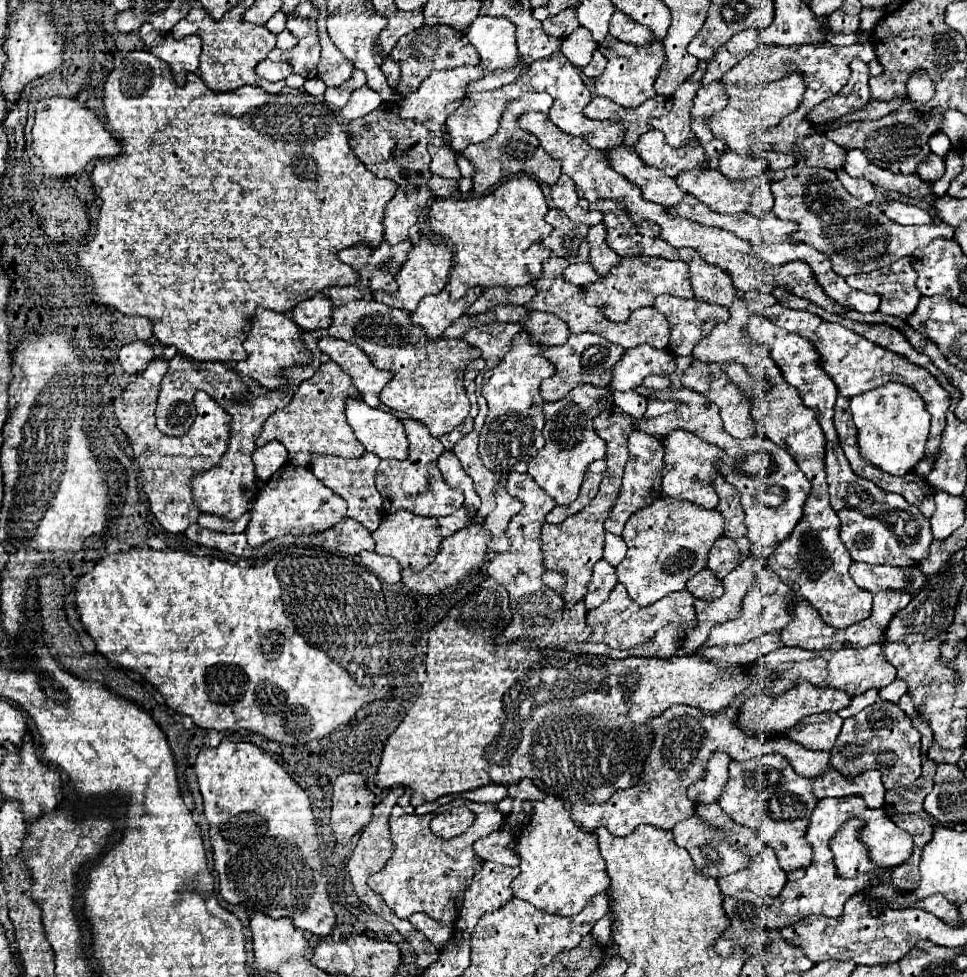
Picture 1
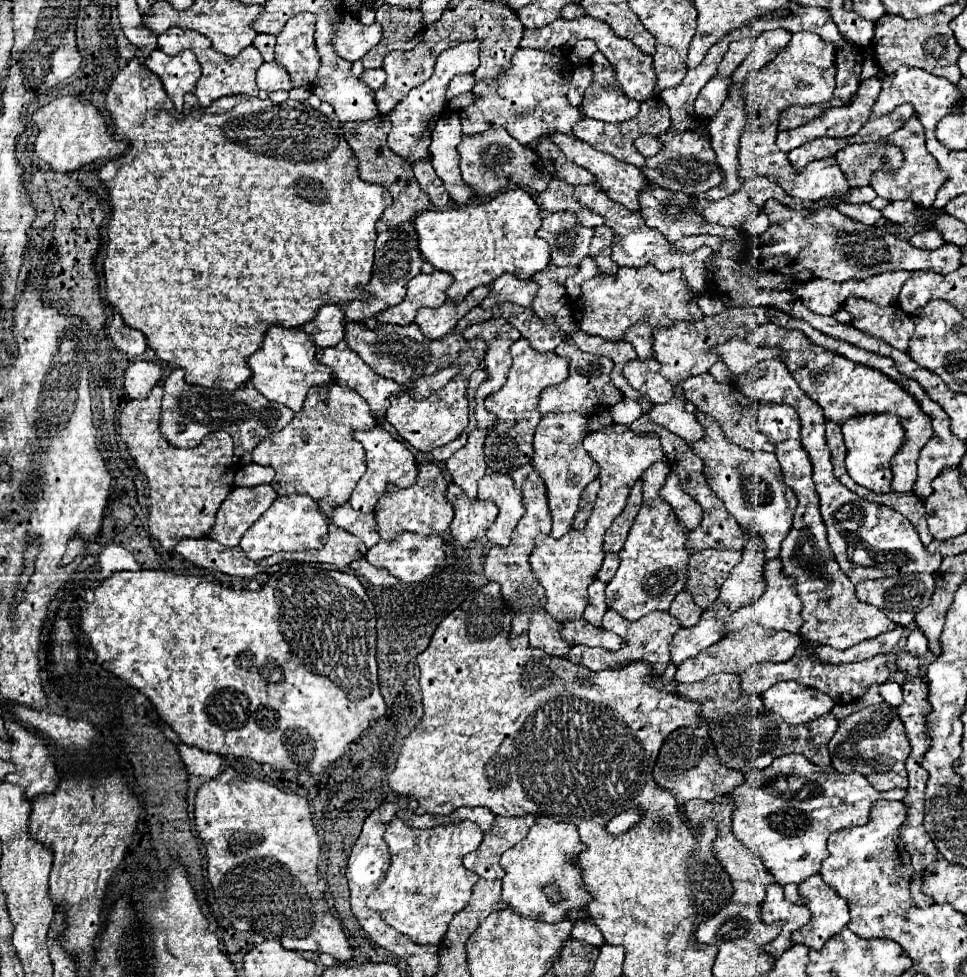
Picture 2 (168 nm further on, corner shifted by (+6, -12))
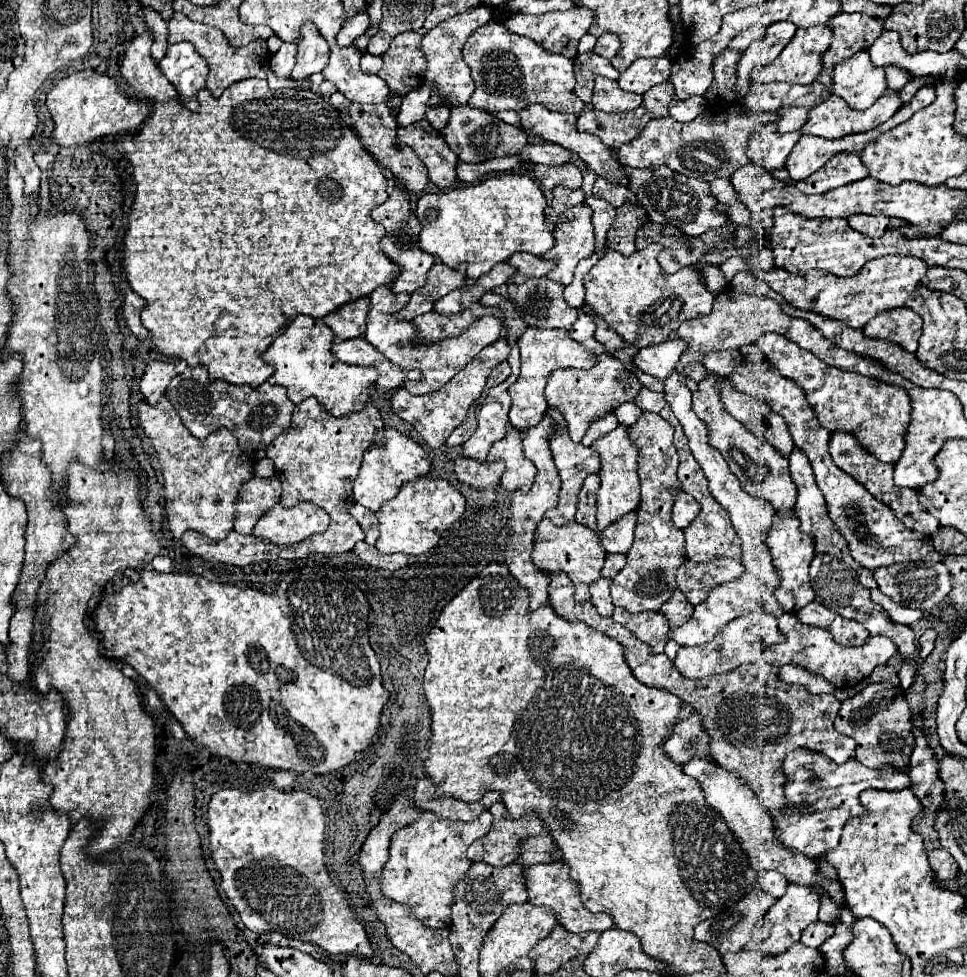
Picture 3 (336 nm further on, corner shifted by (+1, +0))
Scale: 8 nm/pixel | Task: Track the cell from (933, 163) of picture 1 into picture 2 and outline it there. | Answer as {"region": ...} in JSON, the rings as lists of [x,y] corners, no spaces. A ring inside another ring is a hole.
{"region":[[[916,114],[908,120],[908,124],[904,124],[900,130],[896,130],[892,136],[886,138],[890,144],[896,144],[902,152],[904,152],[904,164],[896,174],[888,174],[888,172],[876,172],[872,176],[870,186],[876,190],[878,196],[888,198],[888,200],[912,200],[916,206],[922,208],[930,208],[938,188],[946,182],[946,174],[938,168],[938,162],[934,160],[934,156],[926,150],[924,144],[924,128],[922,124],[916,120]]]}

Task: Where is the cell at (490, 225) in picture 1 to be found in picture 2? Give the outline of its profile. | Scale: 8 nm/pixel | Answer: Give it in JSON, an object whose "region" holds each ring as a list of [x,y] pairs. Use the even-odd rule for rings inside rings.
{"region":[[[522,188],[500,192],[484,204],[466,204],[456,210],[426,210],[414,220],[422,256],[434,268],[454,276],[454,284],[446,290],[454,304],[462,302],[474,288],[492,284],[504,272],[528,280],[544,270],[550,262],[550,246],[536,236],[540,224],[540,208]]]}

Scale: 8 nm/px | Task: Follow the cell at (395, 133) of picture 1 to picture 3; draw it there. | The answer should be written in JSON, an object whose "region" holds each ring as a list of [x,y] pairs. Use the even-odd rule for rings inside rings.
{"region":[[[353,102],[349,106],[349,116],[353,120],[353,126],[357,130],[357,136],[361,138],[365,150],[379,162],[383,164],[387,170],[393,172],[393,176],[401,182],[401,186],[411,192],[411,194],[421,194],[429,182],[427,178],[427,168],[425,164],[419,160],[419,156],[407,146],[403,148],[403,144],[397,140],[397,122],[395,116],[391,114],[389,106],[383,104],[357,104]]]}

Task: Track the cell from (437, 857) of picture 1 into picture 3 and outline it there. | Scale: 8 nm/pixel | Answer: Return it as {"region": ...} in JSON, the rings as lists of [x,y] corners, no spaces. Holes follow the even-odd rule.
{"region":[[[423,812],[423,816],[409,824],[407,828],[401,828],[393,834],[391,838],[391,856],[383,868],[381,874],[381,894],[407,904],[409,908],[413,908],[411,912],[429,928],[447,928],[449,920],[451,920],[451,900],[453,900],[453,888],[455,884],[467,874],[471,860],[467,858],[467,848],[477,840],[489,834],[491,828],[491,812],[483,812],[477,820],[471,822],[459,822],[459,820],[445,820],[435,816],[433,812]]]}

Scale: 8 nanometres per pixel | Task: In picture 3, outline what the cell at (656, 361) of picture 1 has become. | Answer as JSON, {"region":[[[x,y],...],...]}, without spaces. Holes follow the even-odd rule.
{"region":[[[673,338],[663,344],[657,344],[657,346],[641,348],[637,352],[637,356],[633,356],[633,364],[645,374],[665,380],[669,376],[669,372],[673,372],[673,368],[677,366],[681,352],[685,352],[685,340]]]}

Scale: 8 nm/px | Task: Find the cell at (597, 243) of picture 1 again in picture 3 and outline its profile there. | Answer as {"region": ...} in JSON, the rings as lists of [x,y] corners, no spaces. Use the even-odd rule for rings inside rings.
{"region":[[[639,204],[619,206],[617,218],[613,220],[607,234],[607,246],[611,250],[629,256],[635,250],[635,234],[643,222],[645,222],[645,210]]]}

